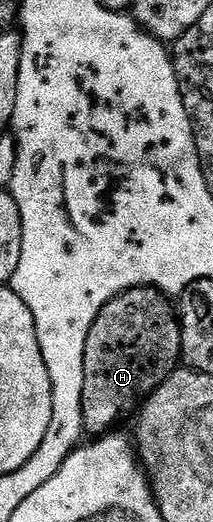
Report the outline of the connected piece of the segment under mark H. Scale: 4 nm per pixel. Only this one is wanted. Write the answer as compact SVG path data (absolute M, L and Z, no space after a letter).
M140 286L110 300L99 312L83 352L83 424L85 434L104 436L116 431L129 413L178 369L181 324L170 295Z

